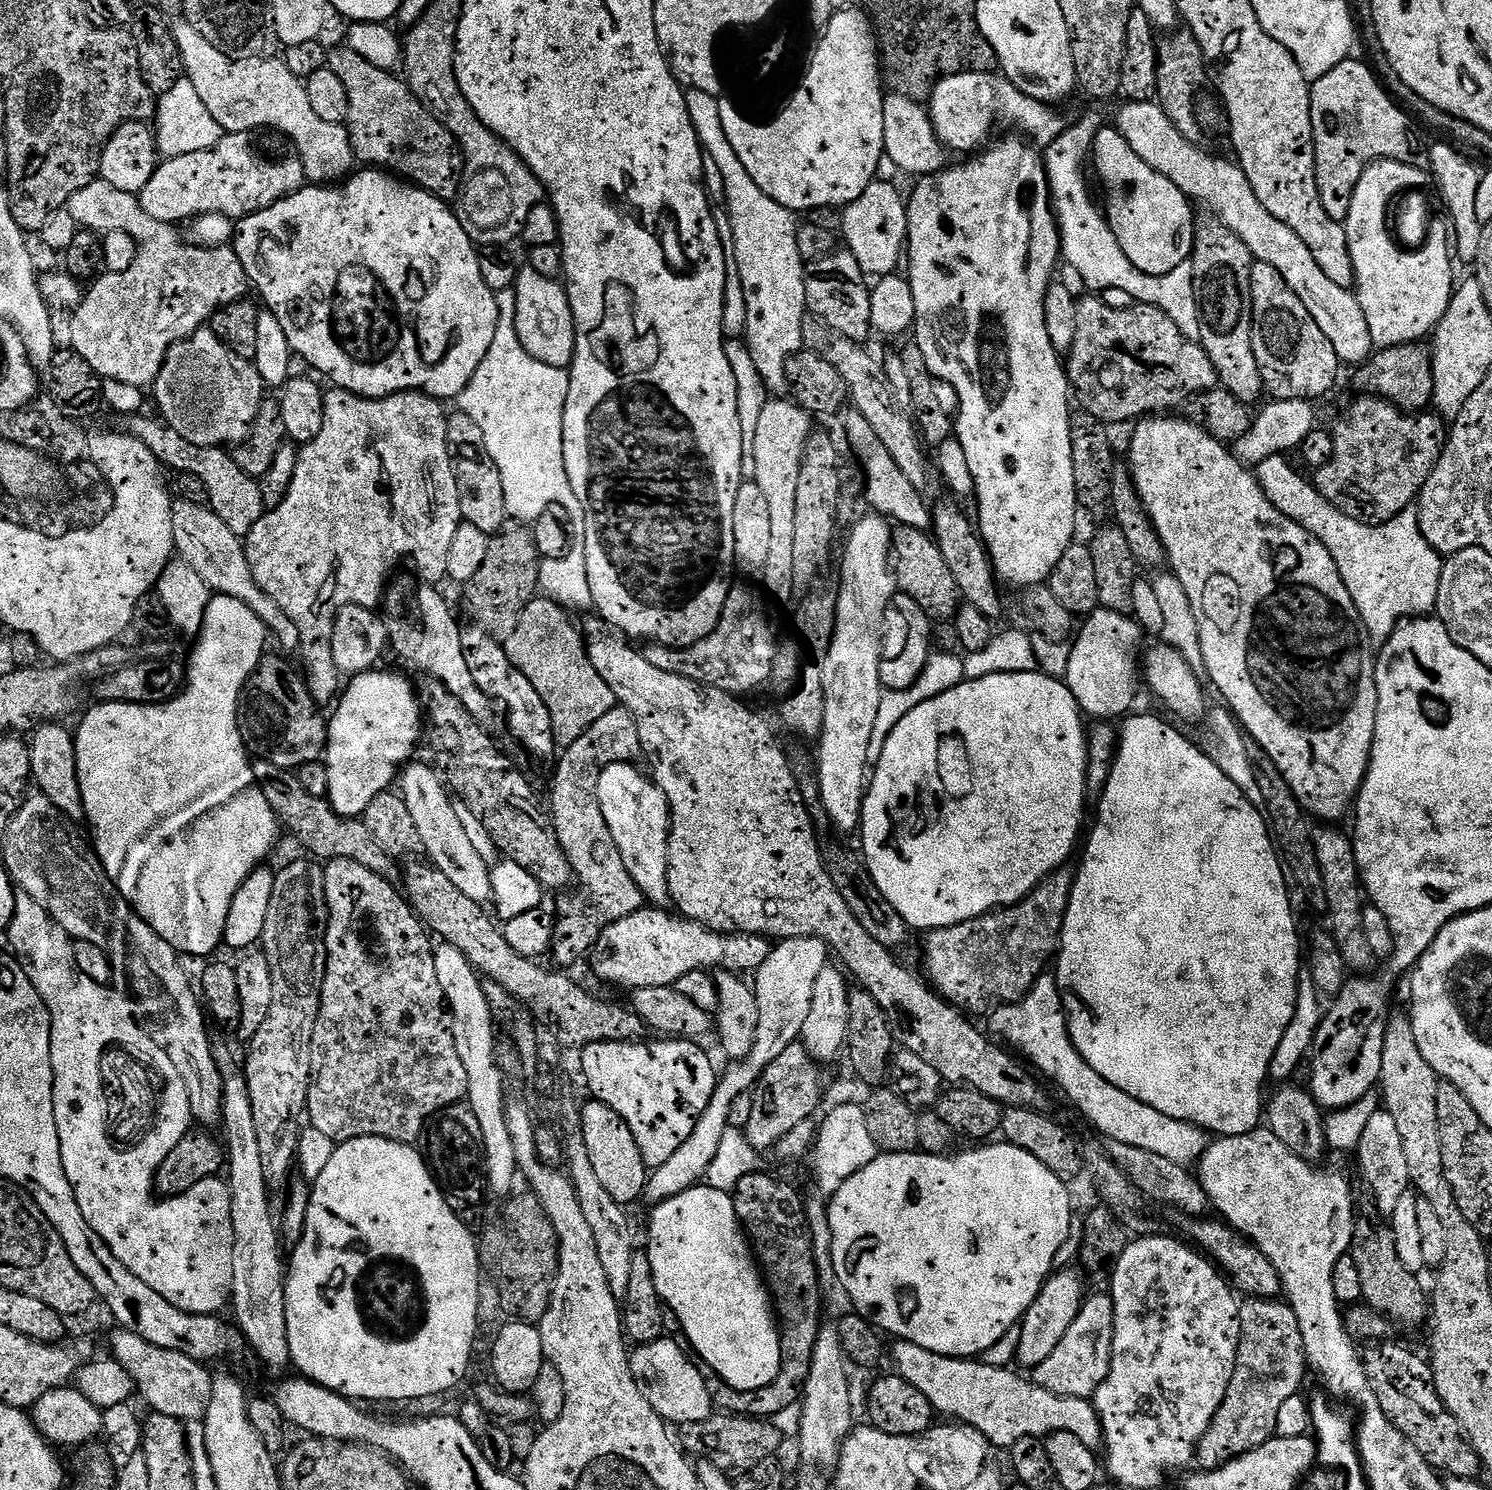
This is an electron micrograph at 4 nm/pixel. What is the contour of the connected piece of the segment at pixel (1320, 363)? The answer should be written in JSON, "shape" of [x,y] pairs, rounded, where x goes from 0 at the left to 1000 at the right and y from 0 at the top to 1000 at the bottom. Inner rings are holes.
{"shape":[[[844,176],[839,178],[839,201],[838,202],[839,207],[839,234],[842,238],[842,242],[846,251],[847,263],[853,268],[875,268],[881,269],[881,266],[887,266],[895,258],[895,252],[899,247],[899,242],[897,238],[894,238],[894,232],[883,221],[883,217],[881,213],[878,213],[878,209],[875,205],[873,205],[873,200],[862,192],[859,184],[854,181],[854,179]]]}

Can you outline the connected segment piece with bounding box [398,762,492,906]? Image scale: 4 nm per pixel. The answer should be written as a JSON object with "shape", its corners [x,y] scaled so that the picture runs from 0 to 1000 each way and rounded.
{"shape":[[[274,512],[267,519],[267,532],[271,535],[272,544],[275,544],[277,553],[280,554],[284,571],[287,572],[286,577],[294,584],[296,584],[296,587],[299,587],[299,589],[302,589],[302,592],[304,592],[304,595],[310,597],[310,600],[318,603],[318,605],[321,607],[329,607],[330,583],[328,578],[324,577],[323,573],[320,573],[320,570],[318,570],[318,567],[315,566],[315,562],[312,560],[312,554],[310,554],[307,549],[306,540],[296,519],[289,512],[279,512]]]}

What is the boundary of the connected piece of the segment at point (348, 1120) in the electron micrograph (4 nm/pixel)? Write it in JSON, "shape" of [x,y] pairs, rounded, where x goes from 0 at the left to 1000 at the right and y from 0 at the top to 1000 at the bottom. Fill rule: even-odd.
{"shape":[[[235,576],[219,578],[216,583],[220,606],[220,629],[218,630],[220,645],[216,659],[216,672],[213,678],[213,686],[210,689],[209,697],[209,723],[206,730],[205,749],[208,756],[216,758],[219,764],[225,766],[250,762],[263,765],[267,768],[278,768],[285,762],[290,750],[293,746],[302,743],[302,741],[309,740],[314,734],[312,715],[310,715],[310,710],[307,710],[307,702],[304,702],[303,680],[300,679],[300,672],[298,670],[296,659],[294,659],[294,651],[291,651],[291,631],[284,618],[277,612],[276,607],[269,599],[268,601],[265,599],[266,594],[263,591],[258,591],[257,589],[251,587],[251,584],[240,579],[235,579]]]}

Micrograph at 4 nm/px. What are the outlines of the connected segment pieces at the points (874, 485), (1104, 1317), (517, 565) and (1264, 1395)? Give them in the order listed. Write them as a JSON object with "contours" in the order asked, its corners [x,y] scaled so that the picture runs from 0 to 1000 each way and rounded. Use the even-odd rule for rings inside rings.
{"contours":[[[[581,283],[576,285],[571,290],[571,299],[575,302],[579,313],[579,328],[582,330],[582,336],[584,338],[584,343],[589,345],[596,350],[607,354],[612,354],[616,357],[622,357],[625,354],[625,342],[619,336],[617,328],[607,321],[603,315],[602,310],[599,310],[597,302],[594,301],[588,291]]],[[[745,869],[727,872],[723,885],[720,885],[717,893],[714,893],[712,901],[709,901],[706,909],[693,919],[694,928],[710,937],[734,938],[736,930],[742,925],[745,916],[746,901],[747,877]]],[[[339,350],[327,363],[326,377],[323,383],[310,393],[311,405],[316,413],[318,421],[328,424],[332,430],[340,430],[347,420],[350,409],[360,399],[363,389],[363,374],[359,368],[359,360],[356,354],[349,350]]],[[[853,871],[837,872],[831,879],[831,911],[826,923],[824,930],[819,944],[814,949],[808,962],[804,966],[803,983],[805,986],[818,985],[822,981],[846,970],[855,964],[857,946],[862,938],[867,938],[874,929],[875,913],[873,893],[870,893],[870,885],[865,875]]]]}

